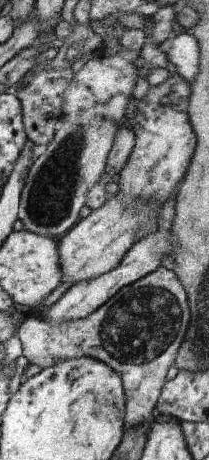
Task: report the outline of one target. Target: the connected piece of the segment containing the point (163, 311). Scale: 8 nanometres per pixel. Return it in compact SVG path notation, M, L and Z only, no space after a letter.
M160 266L148 276L122 288L106 304L84 318L49 324L27 313L16 335L23 346L22 356L29 360L29 364L37 364L43 369L80 356L96 358L108 364L121 376L124 384L126 431L156 420L152 412L167 382L166 373L175 364L189 322L188 294L182 282L174 271Z

